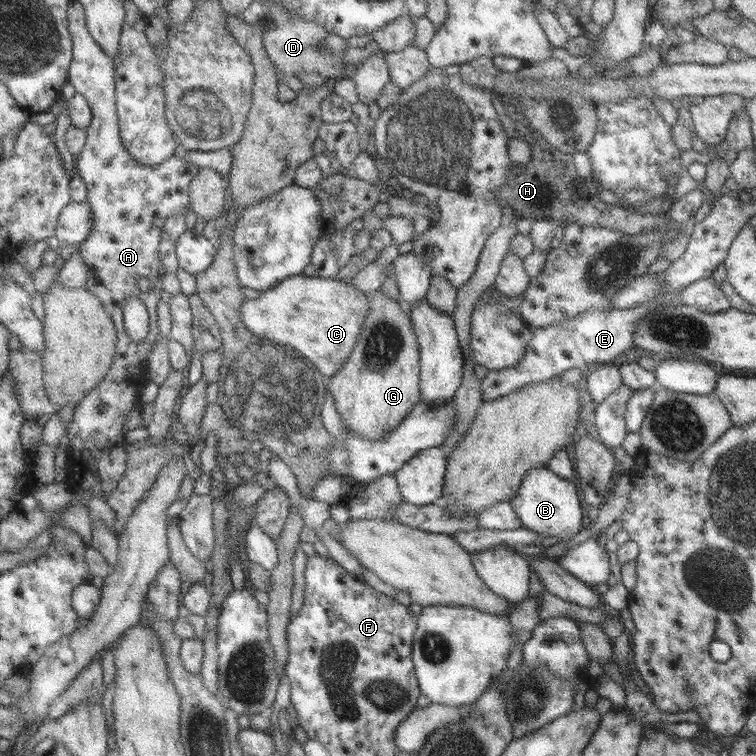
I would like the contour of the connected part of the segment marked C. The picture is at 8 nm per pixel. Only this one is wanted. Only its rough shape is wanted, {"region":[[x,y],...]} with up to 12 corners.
{"region":[[295,275],[247,299],[242,324],[329,379],[359,343],[370,296]]}

